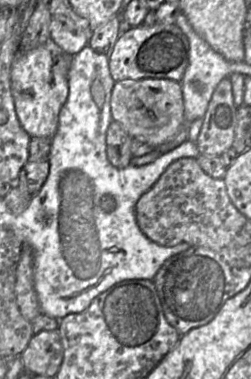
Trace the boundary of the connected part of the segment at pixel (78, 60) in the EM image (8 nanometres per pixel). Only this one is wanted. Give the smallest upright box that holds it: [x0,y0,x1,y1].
[70,46,115,88]

